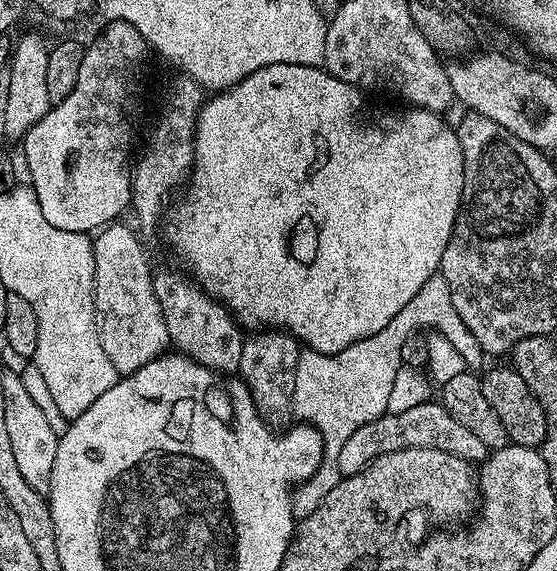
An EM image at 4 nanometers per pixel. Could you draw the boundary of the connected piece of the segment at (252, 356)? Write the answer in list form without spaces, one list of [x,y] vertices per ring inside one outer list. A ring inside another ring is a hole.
[[[259,329],[243,340],[238,378],[249,389],[259,416],[276,429],[286,428],[293,419],[293,385],[300,350],[299,340],[283,329]]]

